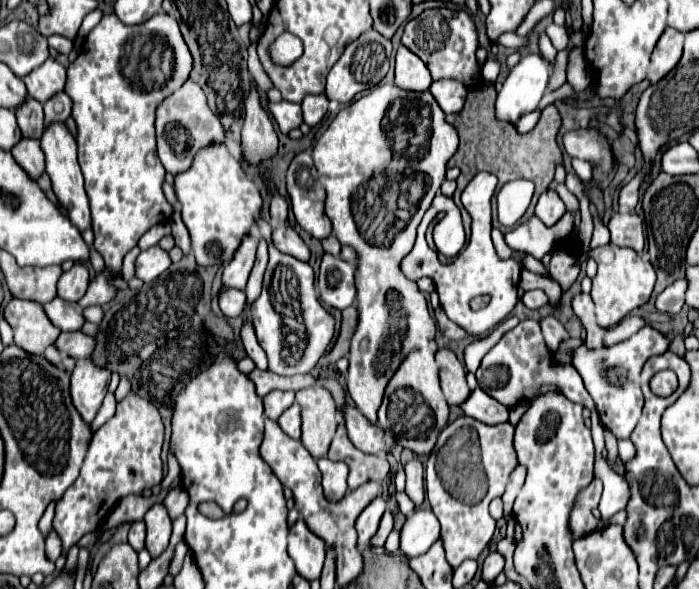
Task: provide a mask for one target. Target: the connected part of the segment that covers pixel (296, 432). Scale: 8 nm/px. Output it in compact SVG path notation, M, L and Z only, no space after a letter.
M297 402L281 414L279 426L281 426L283 432L289 434L293 440L299 440L299 438L301 438L301 408L299 408Z

